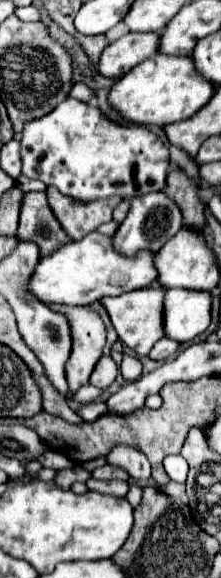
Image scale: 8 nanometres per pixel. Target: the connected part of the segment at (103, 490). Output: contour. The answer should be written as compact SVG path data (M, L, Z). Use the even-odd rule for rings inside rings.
M89 478L87 480L87 488L89 490L95 490L99 494L107 494L107 496L115 496L115 498L123 498L129 490L129 484L127 482L121 482L121 480L93 480Z

